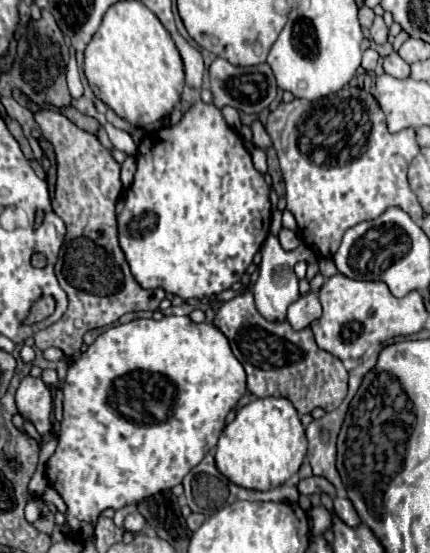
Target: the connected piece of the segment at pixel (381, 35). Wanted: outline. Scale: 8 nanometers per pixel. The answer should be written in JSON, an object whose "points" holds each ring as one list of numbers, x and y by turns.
{"points":[[376,16,376,18,374,18,374,24,372,24,372,28,370,28,370,34,372,34,372,40,374,40,376,44,384,44,384,42,388,40,388,26,384,24,382,16]]}

